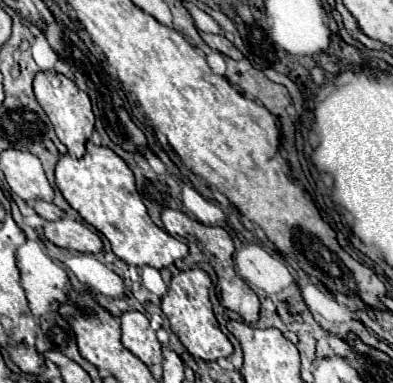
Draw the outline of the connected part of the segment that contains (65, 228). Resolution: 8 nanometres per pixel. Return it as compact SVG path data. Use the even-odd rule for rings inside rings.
M62 217L58 221L48 221L44 227L44 235L54 245L78 253L100 253L104 247L102 239L94 231L90 231L80 221L68 217Z

